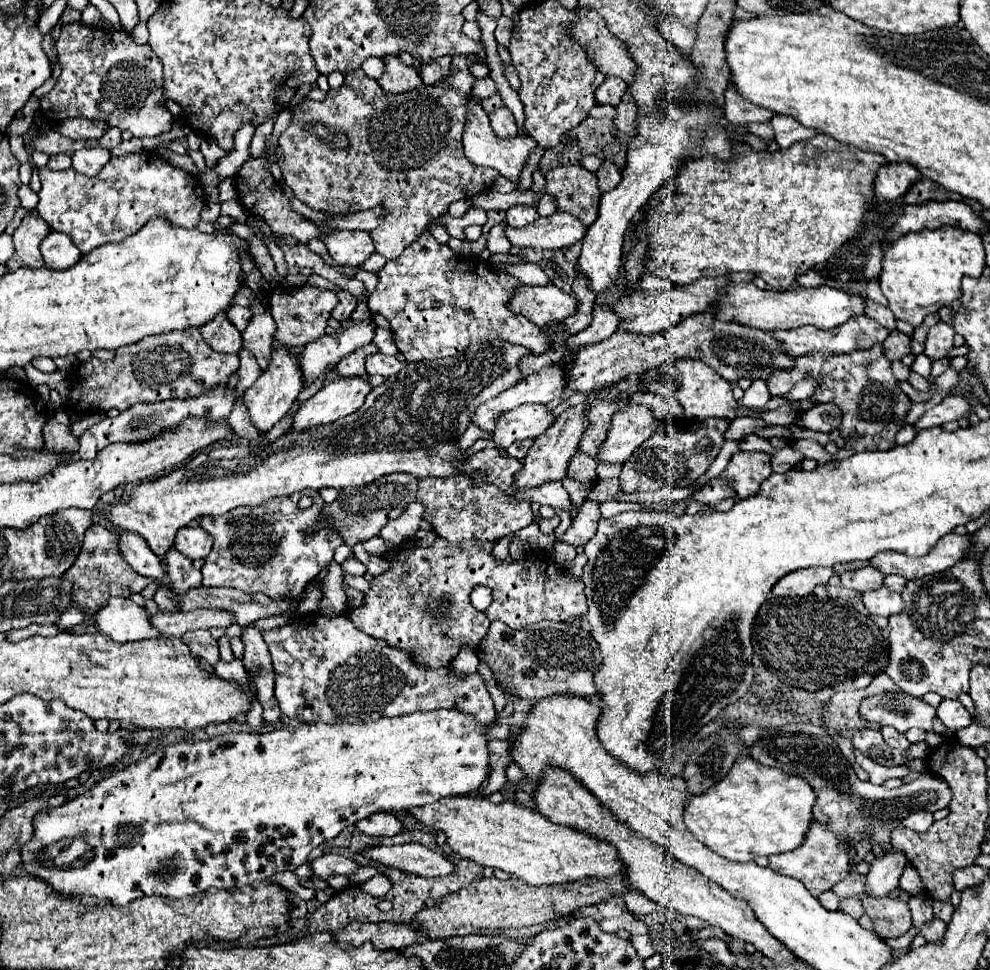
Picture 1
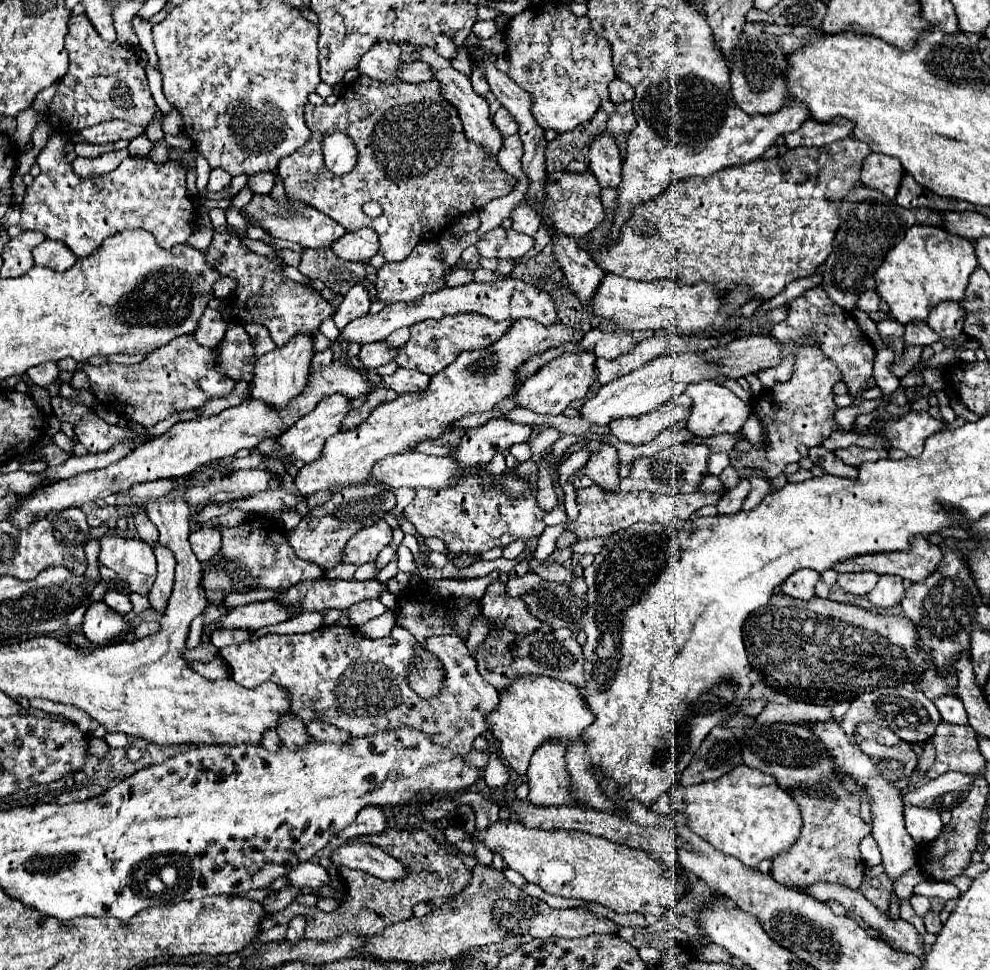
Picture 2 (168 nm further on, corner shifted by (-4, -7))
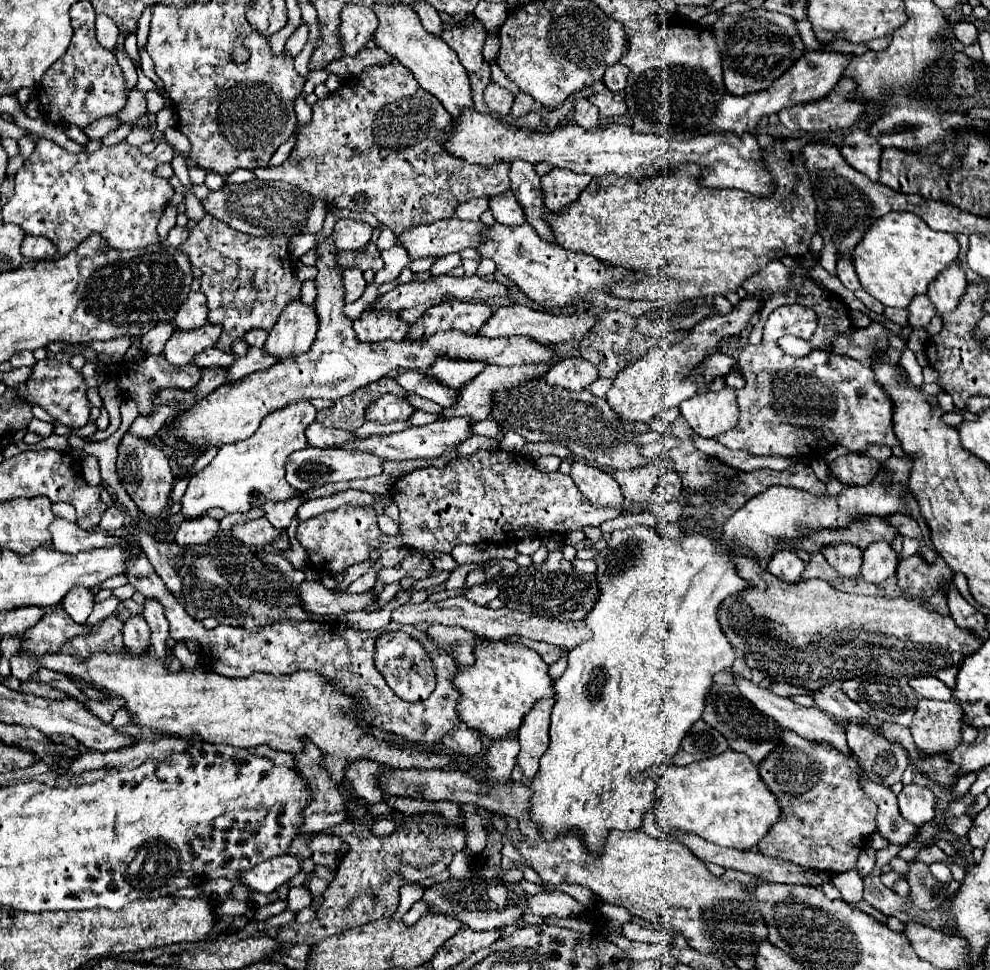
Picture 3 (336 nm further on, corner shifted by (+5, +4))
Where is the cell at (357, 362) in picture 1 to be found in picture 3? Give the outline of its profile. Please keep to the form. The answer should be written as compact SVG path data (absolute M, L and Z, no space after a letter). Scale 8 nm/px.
M366 309L356 321L354 331L360 341L378 343L378 341L402 341L408 335L410 323L400 319L400 311L396 315L388 315L388 311L380 311L380 315L372 315L372 309Z

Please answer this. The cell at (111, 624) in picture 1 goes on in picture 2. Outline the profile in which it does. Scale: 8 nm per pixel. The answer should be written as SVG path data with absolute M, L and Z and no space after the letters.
M93 602L87 608L81 630L89 642L99 646L111 644L111 640L115 638L123 638L123 640L133 638L131 624L119 612L109 608L105 602Z

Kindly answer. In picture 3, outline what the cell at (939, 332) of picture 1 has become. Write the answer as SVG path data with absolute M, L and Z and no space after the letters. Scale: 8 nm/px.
M956 259L956 263L950 263L948 269L944 269L930 285L928 289L928 297L932 299L934 307L938 313L946 313L946 311L954 311L960 297L964 295L968 287L964 269L960 267L960 261Z

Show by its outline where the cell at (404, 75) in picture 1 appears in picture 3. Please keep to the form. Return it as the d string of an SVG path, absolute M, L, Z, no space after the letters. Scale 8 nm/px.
M346 3L340 13L340 37L342 51L346 55L356 55L366 47L366 41L372 39L372 33L378 27L378 19L370 7L358 3Z

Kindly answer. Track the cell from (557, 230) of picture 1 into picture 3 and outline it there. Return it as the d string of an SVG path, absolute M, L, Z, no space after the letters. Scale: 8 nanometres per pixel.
M442 219L430 225L410 227L398 237L398 245L404 247L412 259L444 257L466 247L478 247L482 229L486 229L482 221Z

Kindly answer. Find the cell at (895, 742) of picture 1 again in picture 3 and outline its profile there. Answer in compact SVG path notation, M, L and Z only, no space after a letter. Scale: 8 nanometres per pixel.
M830 683L830 685L824 685L822 689L814 691L812 699L816 701L816 707L820 707L824 713L836 717L836 719L850 719L850 717L864 717L868 719L870 725L878 727L880 721L876 721L874 717L866 715L842 689L838 683Z

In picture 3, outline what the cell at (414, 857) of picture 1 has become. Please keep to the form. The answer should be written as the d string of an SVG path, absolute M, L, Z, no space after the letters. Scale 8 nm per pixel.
M320 833L320 835L314 835L310 841L308 841L308 849L312 853L316 851L324 851L324 853L336 853L342 845L342 839L336 837L336 835L328 835L328 833Z

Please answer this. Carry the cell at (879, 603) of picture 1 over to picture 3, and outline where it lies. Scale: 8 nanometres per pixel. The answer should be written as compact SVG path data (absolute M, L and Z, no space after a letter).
M876 541L862 551L862 577L870 583L880 583L896 573L898 555L890 543Z

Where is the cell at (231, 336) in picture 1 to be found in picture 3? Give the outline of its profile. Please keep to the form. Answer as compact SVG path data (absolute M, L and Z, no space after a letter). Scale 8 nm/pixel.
M190 291L188 299L180 305L180 311L176 313L176 325L178 329L196 329L208 323L208 311L206 311L206 295L202 291Z

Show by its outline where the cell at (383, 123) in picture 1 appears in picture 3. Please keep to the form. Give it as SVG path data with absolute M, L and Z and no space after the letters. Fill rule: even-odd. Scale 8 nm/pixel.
M398 61L384 67L366 67L360 75L344 79L342 87L330 93L328 99L318 99L312 105L312 111L312 121L298 129L298 141L290 157L278 167L260 169L260 179L286 181L318 199L324 199L336 209L368 211L394 235L400 235L404 229L414 225L450 219L458 205L476 197L490 199L510 189L508 163L496 163L490 167L470 165L442 149L444 141L450 137L448 129L454 121L442 103L434 95L426 93L416 83L414 75ZM356 197L362 197L364 203L356 203Z

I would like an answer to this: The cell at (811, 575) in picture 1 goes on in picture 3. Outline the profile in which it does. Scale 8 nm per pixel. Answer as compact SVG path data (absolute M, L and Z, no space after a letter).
M782 549L776 555L772 555L772 561L768 561L768 571L772 571L772 575L776 575L782 581L796 583L800 581L800 575L804 571L804 561L794 551Z

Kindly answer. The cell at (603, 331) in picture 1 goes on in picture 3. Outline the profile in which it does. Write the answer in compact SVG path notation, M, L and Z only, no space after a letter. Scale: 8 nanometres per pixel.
M568 357L552 365L550 371L544 375L544 379L550 385L558 385L570 391L580 391L598 379L598 371L590 361L582 357Z

